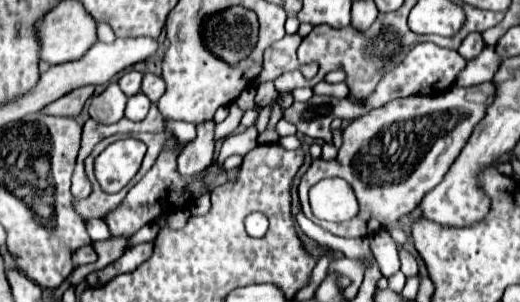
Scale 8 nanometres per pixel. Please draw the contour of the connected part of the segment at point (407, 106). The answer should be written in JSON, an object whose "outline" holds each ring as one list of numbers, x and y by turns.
{"outline":[[487,81,483,85,471,85,471,87,453,85,447,93,441,93,439,97,395,99,379,109,369,111,359,119,353,119,343,131,343,145,339,147,337,157,331,161,313,161,309,171,303,175,299,183,299,199,301,199,303,213,317,223,309,207,309,197,307,197,309,189,325,177,341,177,353,187,359,201,359,213,353,221,345,221,345,223,339,223,337,227,323,227,323,229,339,237,369,237,379,229,395,223,401,215,413,211,419,205,419,201,425,197,425,193,431,191,445,177,447,169,453,165,463,145,467,143,467,137,471,137,473,127,485,117,487,105,491,105,493,97,495,97,493,81]]}

